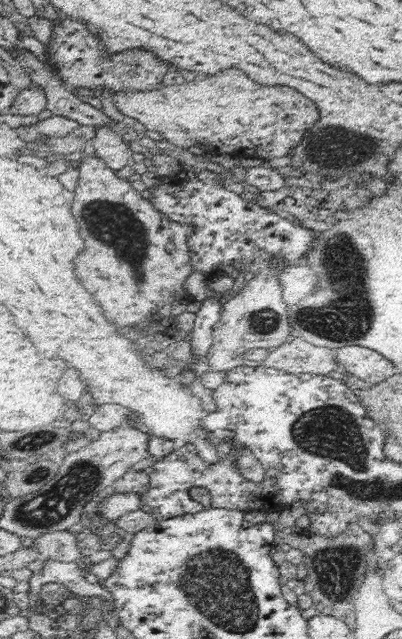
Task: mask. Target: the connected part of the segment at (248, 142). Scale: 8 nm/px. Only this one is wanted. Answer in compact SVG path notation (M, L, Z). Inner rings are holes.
M222 70L220 74L204 80L185 82L179 85L160 87L151 91L140 91L132 94L132 91L118 91L114 94L114 104L122 114L138 120L148 130L159 132L165 140L184 149L200 147L205 153L213 154L229 153L244 157L259 157L263 159L280 158L286 156L308 132L310 126L316 124L320 118L318 109L308 98L298 94L292 88L286 86L260 86L258 82L252 82L246 78L240 70Z

